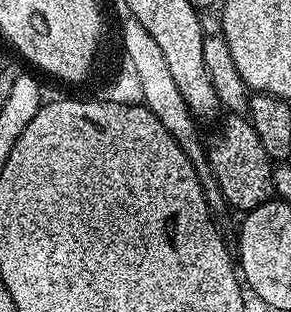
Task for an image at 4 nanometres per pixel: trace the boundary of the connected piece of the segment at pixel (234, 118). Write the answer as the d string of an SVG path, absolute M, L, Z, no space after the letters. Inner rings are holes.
M229 114L227 118L212 143L210 139L207 144L208 160L218 181L218 189L222 189L225 204L229 208L237 207L240 213L247 213L273 198L274 160L266 153L266 149L262 149L258 133L254 133L251 122L244 115Z

